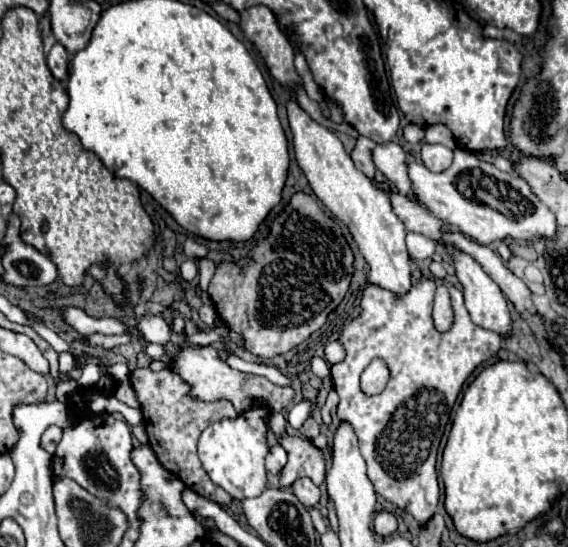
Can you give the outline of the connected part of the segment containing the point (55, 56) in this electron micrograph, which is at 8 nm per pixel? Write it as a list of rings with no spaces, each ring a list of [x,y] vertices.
[[[54,43],[54,47],[48,53],[48,67],[56,79],[64,81],[68,77],[68,61],[70,61],[68,51],[60,43]]]

